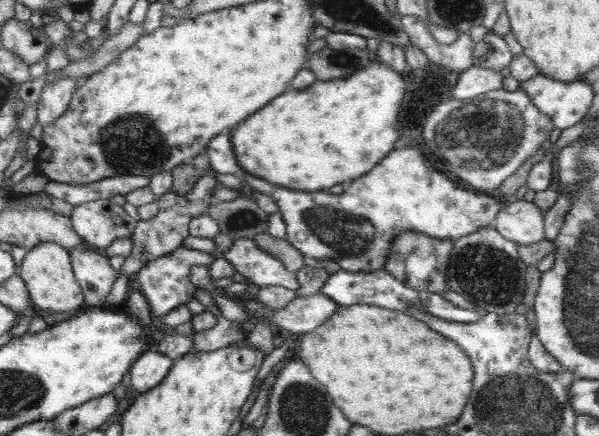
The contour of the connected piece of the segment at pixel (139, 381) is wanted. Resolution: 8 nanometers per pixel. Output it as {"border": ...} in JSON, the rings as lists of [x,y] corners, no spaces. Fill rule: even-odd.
{"border":[[[147,349],[133,363],[131,374],[131,387],[141,394],[149,391],[169,373],[173,360],[155,349]]]}

